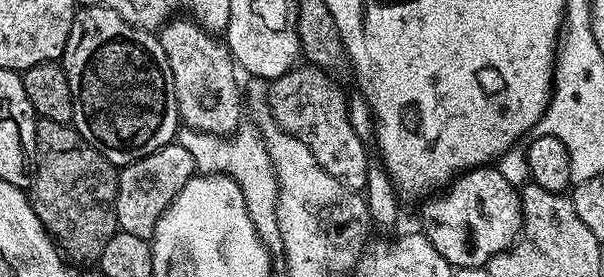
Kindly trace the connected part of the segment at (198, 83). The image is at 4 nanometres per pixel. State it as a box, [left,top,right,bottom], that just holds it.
[158,17,242,135]

